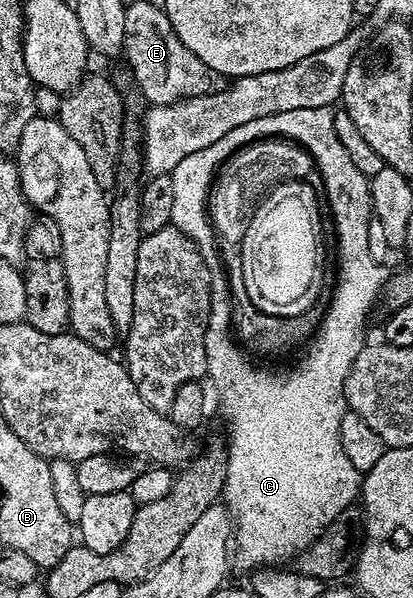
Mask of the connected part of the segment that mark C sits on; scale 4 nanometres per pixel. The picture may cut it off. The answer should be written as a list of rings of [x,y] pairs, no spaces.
[[[331,107],[324,108],[296,108],[296,112],[276,112],[276,116],[260,116],[260,120],[248,120],[248,124],[240,124],[240,128],[232,128],[232,132],[228,132],[228,136],[220,136],[220,140],[216,140],[216,144],[208,144],[208,148],[200,148],[200,152],[192,152],[188,156],[184,156],[184,160],[180,160],[180,164],[176,164],[176,168],[170,171],[169,176],[172,180],[172,189],[176,201],[172,204],[172,220],[170,225],[176,227],[180,232],[184,232],[184,236],[188,236],[192,240],[194,247],[202,253],[203,258],[210,260],[216,254],[216,235],[214,228],[210,224],[210,216],[208,213],[208,199],[210,197],[210,184],[214,180],[215,173],[219,166],[226,161],[230,155],[235,154],[241,146],[247,146],[250,142],[257,142],[259,138],[279,137],[283,140],[289,140],[302,149],[310,153],[310,158],[314,161],[314,165],[318,168],[318,175],[322,178],[322,189],[326,196],[326,204],[328,207],[329,217],[334,217],[334,234],[338,237],[338,283],[333,283],[332,293],[330,296],[330,304],[326,307],[326,315],[322,318],[322,323],[318,325],[318,329],[314,331],[313,338],[310,339],[305,347],[306,355],[299,360],[295,366],[290,366],[287,370],[265,370],[262,366],[254,366],[254,362],[250,358],[246,358],[247,351],[237,346],[233,342],[232,323],[230,320],[230,292],[229,289],[215,289],[210,300],[210,317],[206,324],[206,335],[204,336],[204,348],[206,349],[206,373],[207,379],[214,381],[214,390],[218,393],[218,406],[222,409],[222,418],[230,425],[230,446],[225,447],[226,451],[226,490],[242,490],[242,494],[227,493],[224,498],[224,505],[230,512],[232,519],[232,562],[239,566],[242,570],[253,572],[259,568],[265,567],[267,564],[282,564],[285,558],[290,560],[297,559],[301,550],[307,550],[320,536],[320,532],[324,532],[328,528],[328,524],[332,520],[336,520],[345,509],[353,507],[356,499],[360,494],[363,475],[356,468],[352,468],[352,463],[348,461],[348,456],[344,456],[344,448],[340,444],[340,420],[348,412],[346,405],[346,393],[344,392],[344,384],[348,380],[348,372],[352,368],[352,364],[356,360],[356,356],[361,352],[366,338],[366,317],[370,314],[370,309],[374,306],[374,301],[379,301],[380,295],[383,293],[384,287],[388,281],[388,274],[385,274],[383,267],[372,260],[371,253],[368,252],[368,226],[372,219],[372,207],[370,205],[370,179],[364,176],[364,172],[360,172],[360,168],[356,168],[356,164],[352,164],[352,156],[348,156],[348,152],[344,148],[344,144],[340,144],[340,136],[336,136],[336,124],[334,123],[334,110]]]

